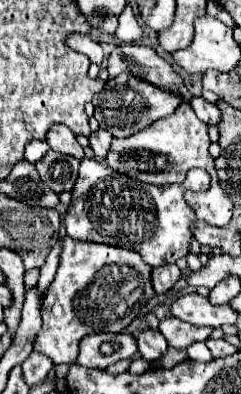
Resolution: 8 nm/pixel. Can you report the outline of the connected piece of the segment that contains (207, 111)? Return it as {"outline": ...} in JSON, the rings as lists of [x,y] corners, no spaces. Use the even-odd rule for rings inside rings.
{"outline":[[[192,97],[190,101],[194,113],[198,115],[200,121],[204,121],[206,125],[218,125],[220,123],[220,109],[208,101],[204,101],[202,97]]]}

